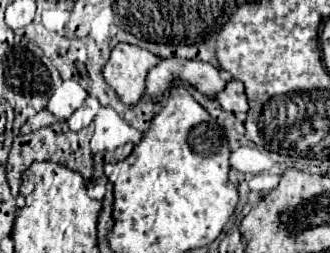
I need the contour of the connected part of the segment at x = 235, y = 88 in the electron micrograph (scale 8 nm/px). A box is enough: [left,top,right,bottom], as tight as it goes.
[215,80,249,120]

